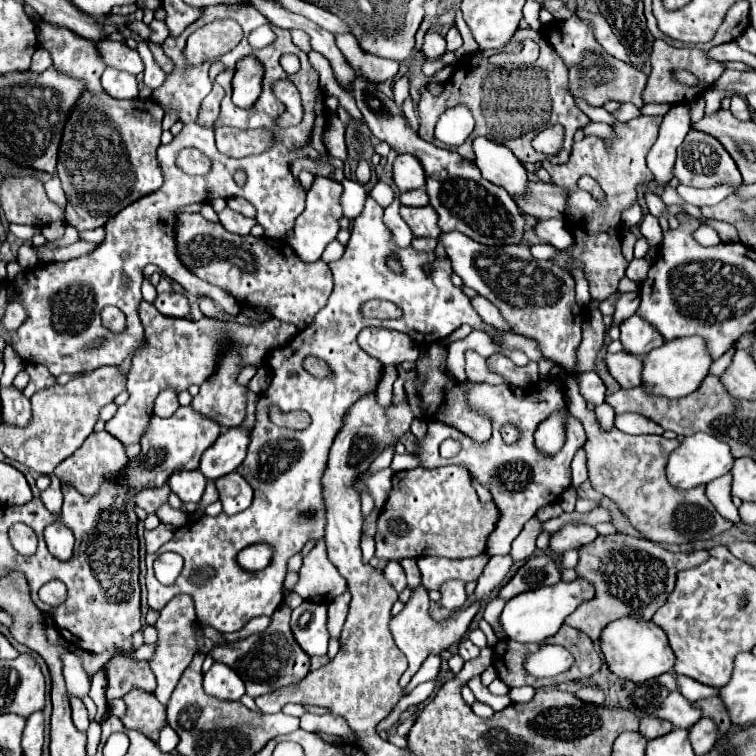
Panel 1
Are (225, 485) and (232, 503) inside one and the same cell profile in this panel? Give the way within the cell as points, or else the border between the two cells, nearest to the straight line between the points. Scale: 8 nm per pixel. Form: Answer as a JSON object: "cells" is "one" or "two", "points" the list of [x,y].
{"cells":"one","points":[[229,501]]}

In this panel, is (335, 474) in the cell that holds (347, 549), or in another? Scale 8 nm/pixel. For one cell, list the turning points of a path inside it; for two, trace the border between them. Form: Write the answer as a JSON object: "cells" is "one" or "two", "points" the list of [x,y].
{"cells":"one","points":[[339,512]]}

